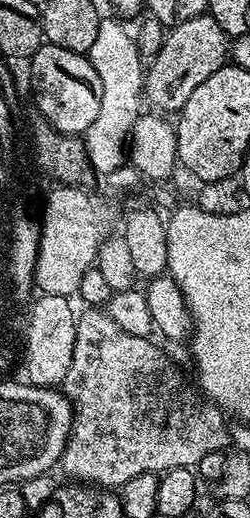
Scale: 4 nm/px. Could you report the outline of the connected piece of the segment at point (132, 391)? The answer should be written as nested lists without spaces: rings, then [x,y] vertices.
[[[85,309],[85,312],[82,310],[78,314],[75,329],[75,353],[71,357],[71,369],[67,369],[67,377],[63,384],[63,394],[72,408],[72,422],[69,425],[69,440],[59,460],[59,468],[61,467],[62,473],[69,478],[69,481],[96,481],[109,489],[121,489],[127,481],[140,474],[164,473],[176,467],[196,468],[197,463],[203,461],[203,457],[207,457],[207,453],[225,451],[228,448],[229,427],[225,424],[226,416],[220,408],[206,402],[200,390],[192,382],[189,384],[185,380],[184,373],[152,341],[153,339],[149,337],[125,333],[109,315],[108,310]]]

